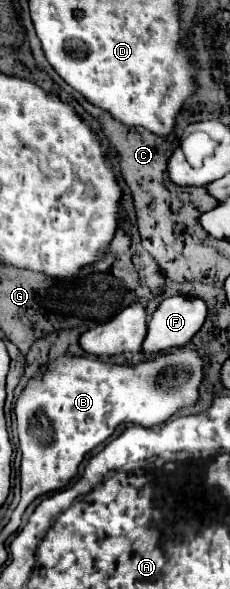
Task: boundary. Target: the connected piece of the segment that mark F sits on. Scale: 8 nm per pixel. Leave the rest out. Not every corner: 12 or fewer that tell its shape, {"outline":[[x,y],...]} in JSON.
{"outline":[[168,297],[148,321],[142,353],[184,347],[206,319],[206,303]]}

